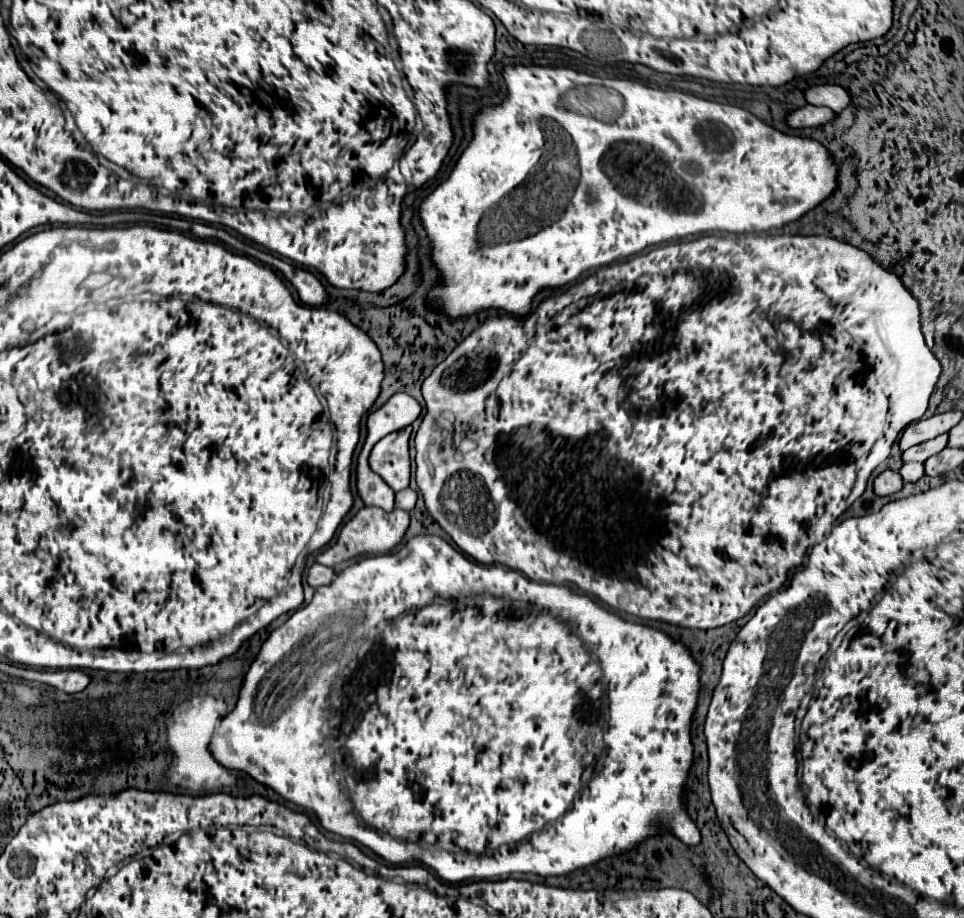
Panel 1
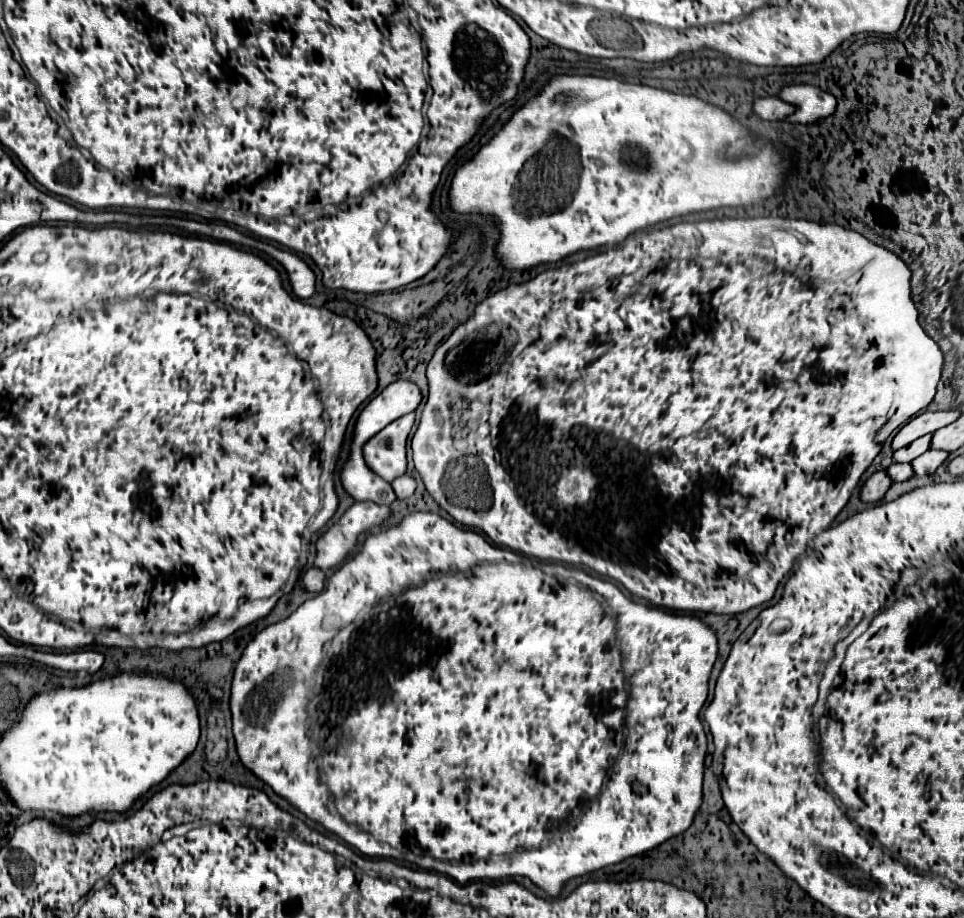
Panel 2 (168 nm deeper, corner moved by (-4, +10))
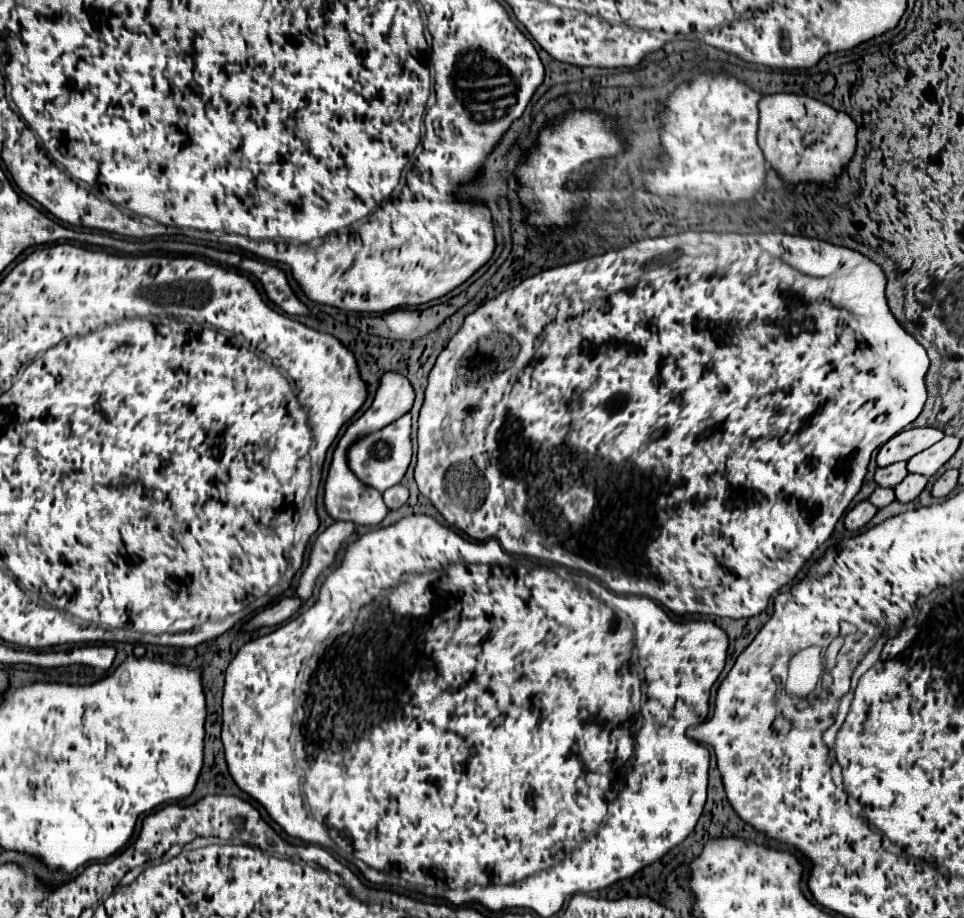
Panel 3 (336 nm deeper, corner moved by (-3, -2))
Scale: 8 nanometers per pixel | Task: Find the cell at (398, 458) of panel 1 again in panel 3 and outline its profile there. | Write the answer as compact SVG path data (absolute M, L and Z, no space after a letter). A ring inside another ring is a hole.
M410 414L400 416L398 420L390 422L388 426L380 428L378 432L372 432L368 436L362 436L360 440L356 440L348 452L348 466L350 470L356 474L356 478L380 492L384 492L386 488L398 484L404 474L406 468L410 464L412 458L412 444L410 444Z

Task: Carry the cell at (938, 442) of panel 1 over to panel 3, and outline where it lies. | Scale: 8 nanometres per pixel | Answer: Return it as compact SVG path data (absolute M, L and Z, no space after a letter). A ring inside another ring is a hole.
M898 462L898 464L886 466L886 468L876 468L874 482L876 482L880 488L896 488L906 474L908 474L908 472L906 472L906 464L904 464L904 462Z

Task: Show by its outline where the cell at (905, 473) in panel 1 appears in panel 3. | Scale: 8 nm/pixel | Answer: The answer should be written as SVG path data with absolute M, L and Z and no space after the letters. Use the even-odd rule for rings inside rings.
M876 488L874 492L872 492L872 496L868 498L868 502L870 504L874 504L876 508L884 508L884 506L888 506L890 502L894 502L894 492L892 492L892 488Z

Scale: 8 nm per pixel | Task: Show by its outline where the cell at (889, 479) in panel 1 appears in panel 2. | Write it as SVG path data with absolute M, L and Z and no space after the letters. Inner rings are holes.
M885 470L875 472L875 474L863 484L863 488L861 488L861 500L865 500L865 502L879 502L879 500L885 496L885 492L889 490L891 484L893 484L893 482L891 482L891 478L889 478L889 474L887 474Z

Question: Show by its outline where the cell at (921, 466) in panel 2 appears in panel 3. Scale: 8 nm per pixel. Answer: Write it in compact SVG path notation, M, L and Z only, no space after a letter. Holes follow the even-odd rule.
M908 474L896 488L894 488L894 494L896 494L896 500L902 502L902 504L908 504L912 502L914 498L918 498L918 494L924 490L928 478L924 476L918 476L918 474Z

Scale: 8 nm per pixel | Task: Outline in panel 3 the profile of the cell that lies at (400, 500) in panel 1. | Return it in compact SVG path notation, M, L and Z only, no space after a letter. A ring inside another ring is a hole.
M396 484L396 486L392 486L392 488L388 488L388 490L384 492L384 504L386 504L390 510L398 510L400 506L406 504L408 496L410 496L408 488L404 488L402 484Z

